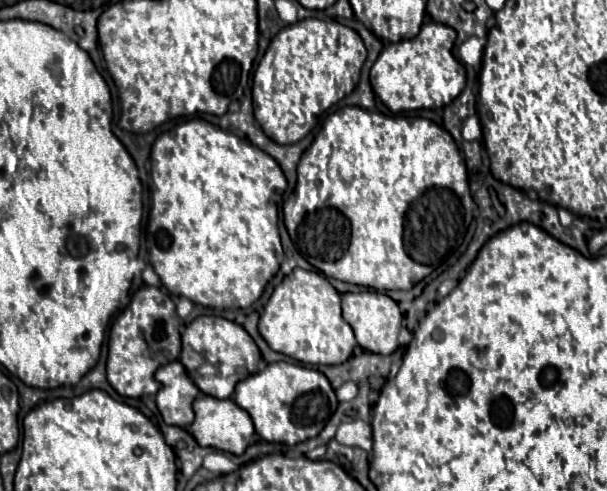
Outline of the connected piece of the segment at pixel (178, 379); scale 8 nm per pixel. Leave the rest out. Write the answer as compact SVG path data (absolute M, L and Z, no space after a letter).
M171 362L157 370L155 380L159 382L157 408L169 426L189 428L193 422L193 400L199 388L187 376L183 364Z

